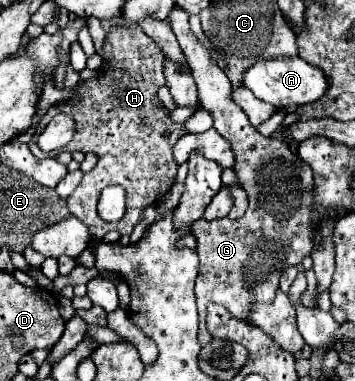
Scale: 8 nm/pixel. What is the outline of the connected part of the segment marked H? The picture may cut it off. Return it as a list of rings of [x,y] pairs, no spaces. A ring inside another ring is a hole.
[[[114,26],[106,34],[102,60],[100,74],[80,82],[74,96],[60,106],[60,112],[72,114],[76,120],[76,134],[66,150],[94,152],[100,156],[96,168],[84,174],[78,190],[68,196],[68,210],[90,228],[92,238],[102,238],[110,230],[128,236],[132,234],[134,226],[142,220],[144,208],[158,204],[176,182],[178,164],[172,156],[172,146],[178,136],[188,134],[184,124],[170,118],[170,110],[164,108],[156,94],[158,88],[164,86],[164,56],[150,36],[140,28]],[[166,130],[170,132],[170,138],[164,138]],[[114,184],[126,190],[126,214],[118,222],[104,222],[96,212],[96,204],[100,192]]]

